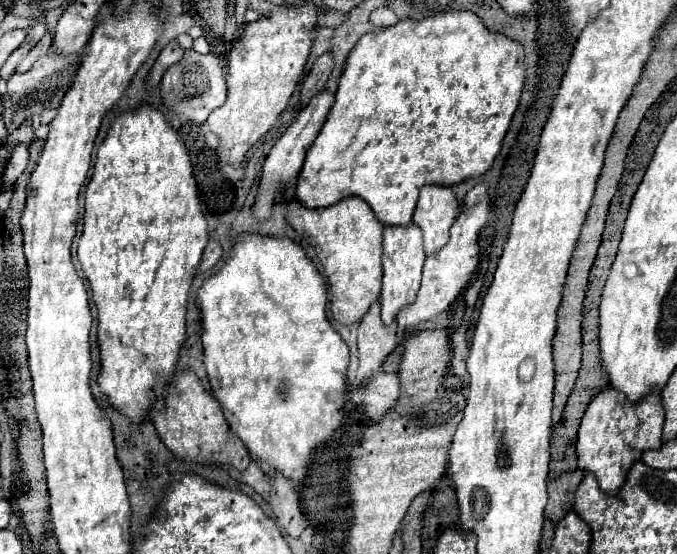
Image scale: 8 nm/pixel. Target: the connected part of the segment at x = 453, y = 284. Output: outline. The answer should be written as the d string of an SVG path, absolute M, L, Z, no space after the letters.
M481 184L481 186L475 186L465 196L465 210L459 214L455 224L451 226L449 242L439 252L433 252L431 256L427 256L417 298L411 304L407 304L397 316L397 324L401 330L413 328L423 320L431 320L431 318L439 316L441 312L445 312L449 308L449 304L467 286L467 282L471 280L471 274L475 272L475 268L479 264L477 236L479 236L479 230L485 226L487 218L489 218L489 198L487 198L487 188Z

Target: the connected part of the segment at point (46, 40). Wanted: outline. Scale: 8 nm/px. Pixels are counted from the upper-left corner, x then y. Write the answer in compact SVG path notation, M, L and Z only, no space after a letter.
M47 32L47 34L37 42L37 46L23 58L23 62L15 68L15 72L25 72L25 70L29 70L35 60L39 60L41 56L45 56L45 54L49 52L49 46L51 46L51 34Z

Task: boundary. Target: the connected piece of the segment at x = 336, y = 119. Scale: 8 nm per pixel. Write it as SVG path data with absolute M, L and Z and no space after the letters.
M449 10L443 14L433 14L427 16L423 20L399 20L395 26L377 30L377 32L369 32L365 36L361 36L361 40L355 44L355 48L351 50L347 64L345 64L345 72L339 80L337 86L337 94L335 94L335 106L331 108L331 114L327 118L327 122L323 124L319 136L315 138L313 146L307 152L305 158L305 166L297 178L297 186L295 186L295 198L307 206L307 208L325 208L331 206L347 196L359 196L363 198L375 212L377 220L381 224L391 224L391 226L407 226L413 218L413 210L417 204L417 196L419 190L425 184L443 184L443 186L455 186L457 182L465 180L465 178L475 178L475 176L483 176L491 166L493 160L497 158L499 150L501 150L501 142L505 138L505 132L511 124L511 118L519 106L519 98L523 92L527 80L527 70L525 70L525 48L523 44L509 40L507 36L499 34L499 32L491 32L481 18L471 12L471 10Z

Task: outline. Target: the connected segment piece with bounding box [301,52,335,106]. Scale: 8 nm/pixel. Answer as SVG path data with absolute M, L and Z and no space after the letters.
M325 52L315 60L311 72L307 74L307 78L303 82L303 90L301 90L301 104L303 106L327 84L329 76L333 72L333 66L335 66L335 60L333 60L331 52Z

